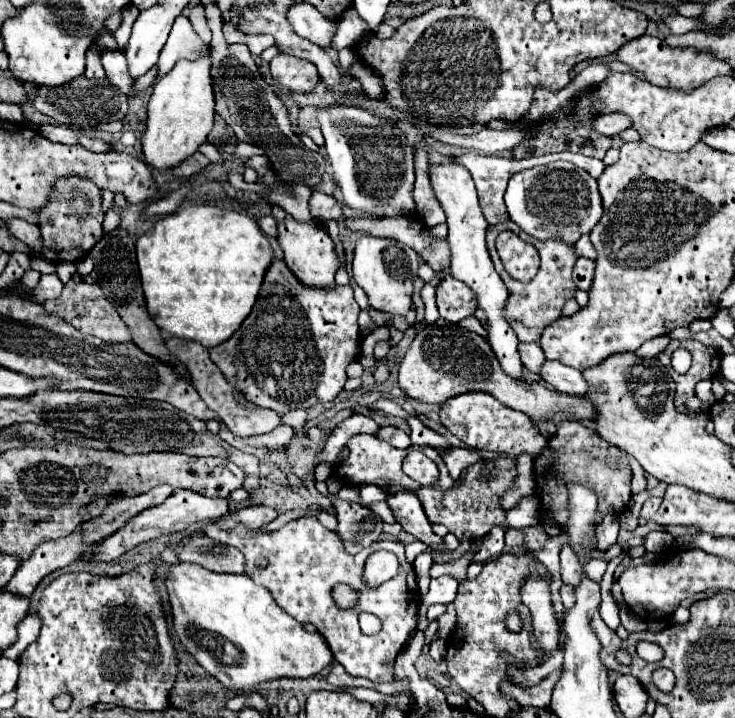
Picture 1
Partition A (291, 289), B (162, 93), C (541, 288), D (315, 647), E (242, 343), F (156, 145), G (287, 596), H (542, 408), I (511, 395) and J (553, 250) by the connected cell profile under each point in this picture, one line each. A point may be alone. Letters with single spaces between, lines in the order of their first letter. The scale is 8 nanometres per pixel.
A E
B F
C J
D
G
H I

